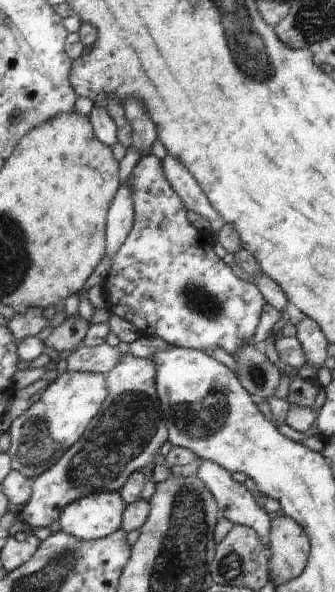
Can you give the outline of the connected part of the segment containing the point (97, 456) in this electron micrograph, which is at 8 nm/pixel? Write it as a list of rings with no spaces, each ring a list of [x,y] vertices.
[[[122,354],[117,368],[106,374],[109,399],[89,431],[43,476],[35,480],[34,494],[21,510],[20,517],[34,530],[60,521],[66,508],[83,497],[100,492],[121,492],[136,472],[150,470],[162,446],[170,440],[165,409],[158,391],[158,368],[152,358]]]

